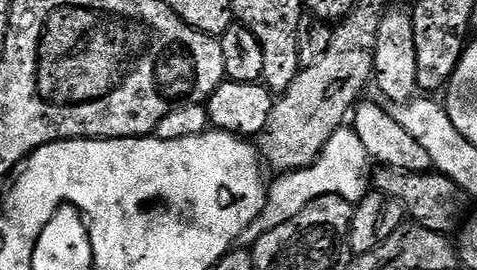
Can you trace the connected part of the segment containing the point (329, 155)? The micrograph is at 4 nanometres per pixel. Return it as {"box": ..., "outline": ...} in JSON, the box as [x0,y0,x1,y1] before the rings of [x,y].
{"box":[241,126,372,245],"outline":[[[349,126],[339,127],[336,133],[332,133],[328,145],[324,145],[322,155],[316,162],[299,171],[279,174],[275,178],[278,180],[269,184],[264,209],[260,209],[256,221],[252,221],[248,229],[244,229],[241,242],[252,245],[261,235],[284,225],[284,221],[292,221],[296,213],[300,213],[312,201],[325,195],[339,195],[356,205],[368,194],[368,176],[371,171],[372,160],[369,153],[365,151],[360,137]]]}

